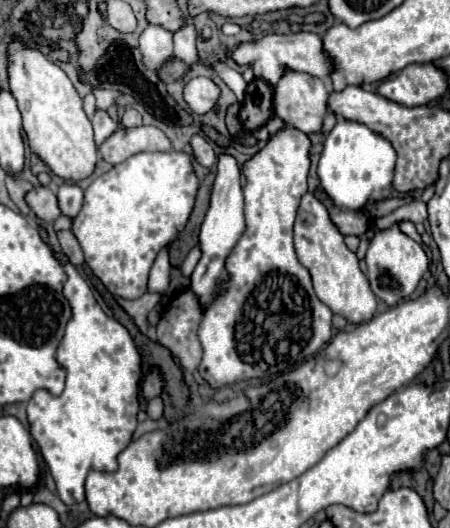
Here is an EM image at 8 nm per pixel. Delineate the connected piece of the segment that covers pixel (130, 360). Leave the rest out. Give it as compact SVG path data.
M56 255L56 257L62 261L68 273L64 295L72 307L72 319L68 321L64 339L56 351L58 363L66 369L66 387L58 397L42 389L36 391L34 397L28 401L28 423L30 423L30 435L38 443L42 459L56 481L56 491L60 499L66 505L72 505L72 503L84 501L84 479L88 471L118 469L116 455L130 443L132 433L138 425L136 415L138 415L138 385L142 381L142 359L130 333L116 319L108 317L100 309L100 305L92 297L88 283L78 275L76 267L70 265L70 261L64 255Z

